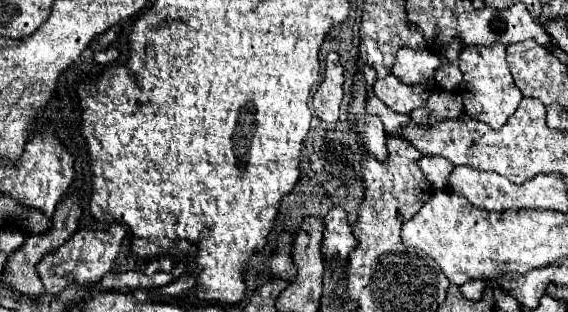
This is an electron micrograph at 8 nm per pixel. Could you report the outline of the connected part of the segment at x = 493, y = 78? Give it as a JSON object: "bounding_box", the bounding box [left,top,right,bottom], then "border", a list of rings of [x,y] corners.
{"bounding_box":[457,43,523,129],"border":[[[495,43],[493,47],[467,47],[459,55],[459,69],[463,73],[463,81],[457,87],[457,93],[463,99],[465,113],[489,125],[491,129],[499,129],[501,125],[505,125],[505,121],[515,113],[515,107],[523,97],[517,91],[509,73],[505,61],[505,47],[501,43]]]}

